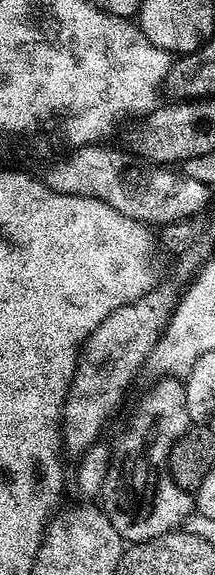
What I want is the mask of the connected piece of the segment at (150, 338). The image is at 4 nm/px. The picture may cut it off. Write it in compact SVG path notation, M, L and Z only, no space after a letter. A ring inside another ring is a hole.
M156 289L129 305L121 305L121 309L109 313L109 317L105 317L105 321L101 321L101 325L97 325L97 329L89 333L79 351L79 364L63 406L61 447L68 456L84 455L100 440L102 435L99 434L102 433L103 426L118 409L135 374L144 370L149 353L167 328L171 312L169 303L167 307L166 293L162 289Z

